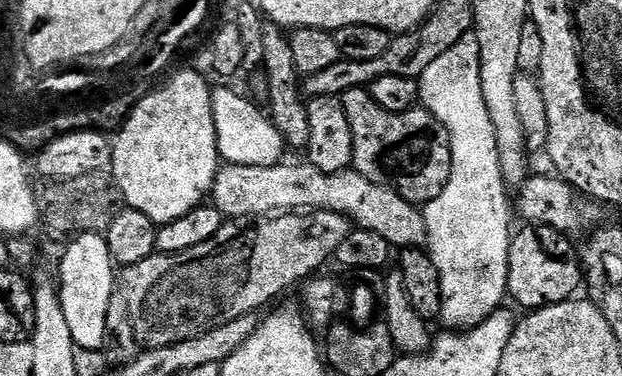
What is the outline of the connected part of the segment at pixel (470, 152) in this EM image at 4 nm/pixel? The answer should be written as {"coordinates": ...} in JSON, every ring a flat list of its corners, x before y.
{"coordinates":[[474,31,467,33,457,45,442,53,420,75,419,100,424,110,429,111,446,128,452,146,452,168,446,189,423,208,426,225,426,250,440,274,442,281,442,309,440,319,445,328,452,331,469,331,501,310,503,299,508,295,508,250,512,244,513,228,508,228,510,199,504,196,506,180,500,168,500,146,486,113,486,101,482,97,481,49]]}

